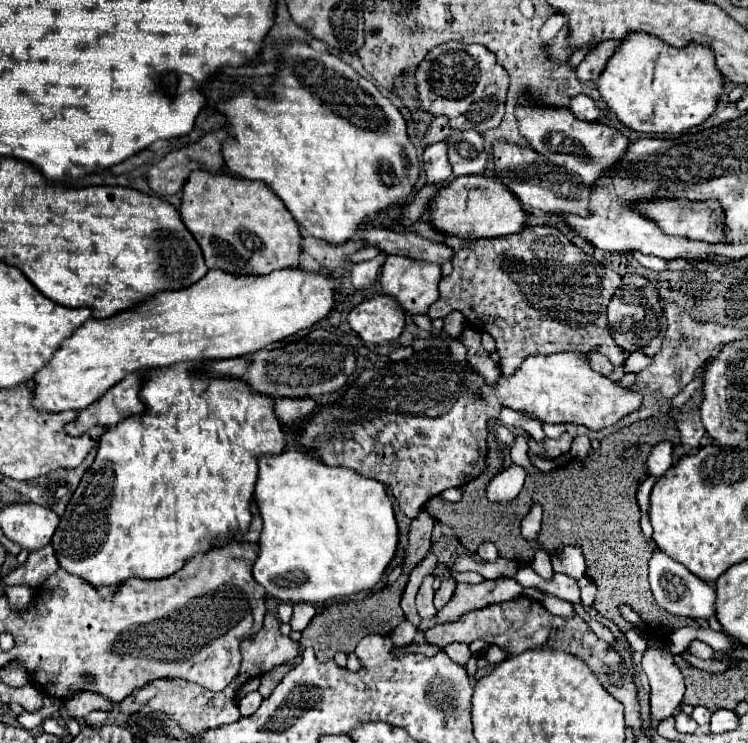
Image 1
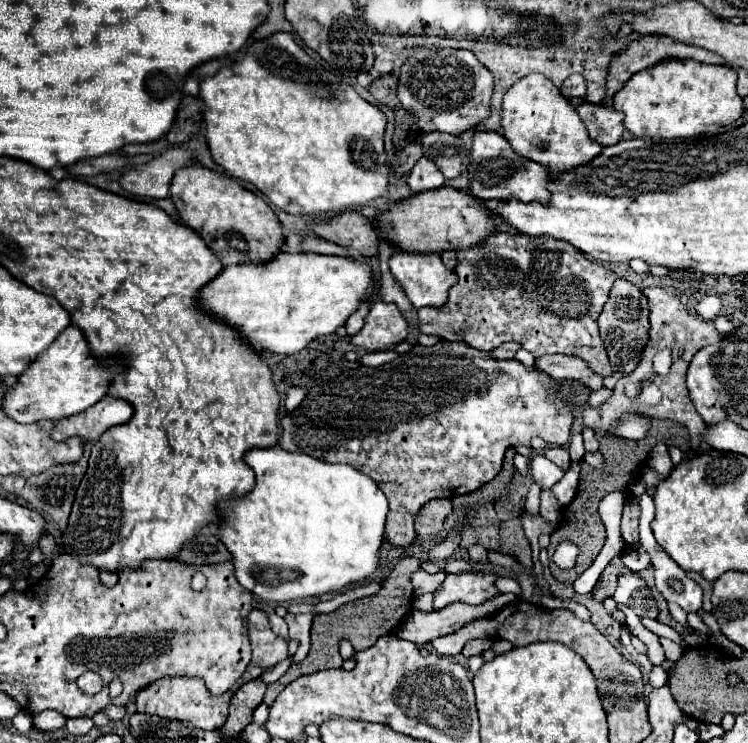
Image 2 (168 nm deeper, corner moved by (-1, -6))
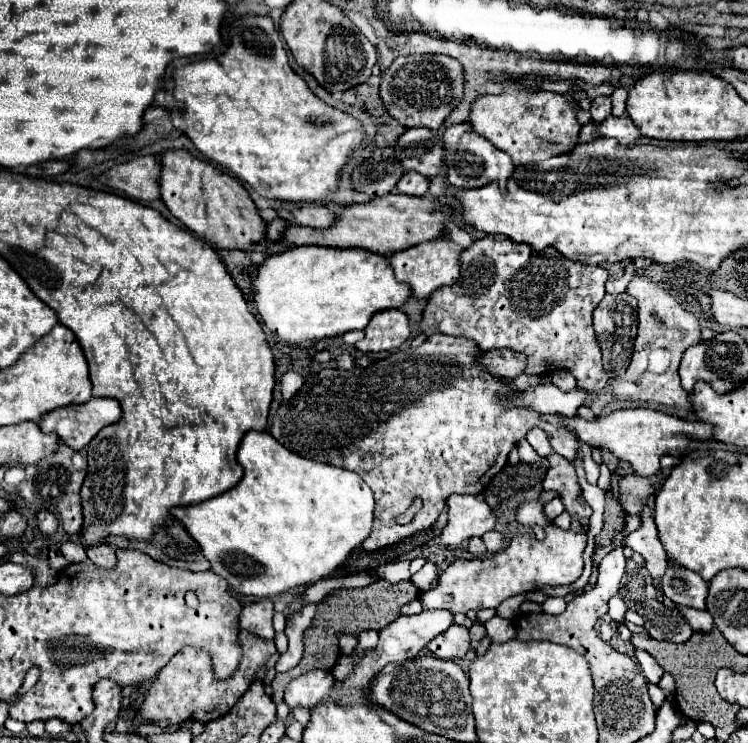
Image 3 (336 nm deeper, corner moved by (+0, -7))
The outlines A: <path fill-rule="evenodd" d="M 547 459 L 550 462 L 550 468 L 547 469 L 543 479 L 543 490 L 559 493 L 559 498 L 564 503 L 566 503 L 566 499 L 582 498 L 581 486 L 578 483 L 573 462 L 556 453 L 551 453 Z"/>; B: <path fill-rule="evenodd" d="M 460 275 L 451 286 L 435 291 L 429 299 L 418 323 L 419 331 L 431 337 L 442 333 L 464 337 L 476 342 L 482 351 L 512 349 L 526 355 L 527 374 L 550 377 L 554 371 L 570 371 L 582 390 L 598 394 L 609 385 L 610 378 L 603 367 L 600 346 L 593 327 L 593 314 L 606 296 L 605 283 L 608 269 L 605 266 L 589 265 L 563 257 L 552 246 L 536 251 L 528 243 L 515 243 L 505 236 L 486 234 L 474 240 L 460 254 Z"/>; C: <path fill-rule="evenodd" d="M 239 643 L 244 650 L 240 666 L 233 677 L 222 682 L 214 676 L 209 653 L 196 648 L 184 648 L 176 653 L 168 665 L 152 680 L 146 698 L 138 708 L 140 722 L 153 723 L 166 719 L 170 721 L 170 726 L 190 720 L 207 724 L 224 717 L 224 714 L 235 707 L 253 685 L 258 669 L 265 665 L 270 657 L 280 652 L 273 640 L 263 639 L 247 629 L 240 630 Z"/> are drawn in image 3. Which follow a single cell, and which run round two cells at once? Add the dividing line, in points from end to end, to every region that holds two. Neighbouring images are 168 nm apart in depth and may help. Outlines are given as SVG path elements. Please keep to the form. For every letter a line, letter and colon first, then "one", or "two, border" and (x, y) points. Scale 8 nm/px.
A: one
B: one
C: one

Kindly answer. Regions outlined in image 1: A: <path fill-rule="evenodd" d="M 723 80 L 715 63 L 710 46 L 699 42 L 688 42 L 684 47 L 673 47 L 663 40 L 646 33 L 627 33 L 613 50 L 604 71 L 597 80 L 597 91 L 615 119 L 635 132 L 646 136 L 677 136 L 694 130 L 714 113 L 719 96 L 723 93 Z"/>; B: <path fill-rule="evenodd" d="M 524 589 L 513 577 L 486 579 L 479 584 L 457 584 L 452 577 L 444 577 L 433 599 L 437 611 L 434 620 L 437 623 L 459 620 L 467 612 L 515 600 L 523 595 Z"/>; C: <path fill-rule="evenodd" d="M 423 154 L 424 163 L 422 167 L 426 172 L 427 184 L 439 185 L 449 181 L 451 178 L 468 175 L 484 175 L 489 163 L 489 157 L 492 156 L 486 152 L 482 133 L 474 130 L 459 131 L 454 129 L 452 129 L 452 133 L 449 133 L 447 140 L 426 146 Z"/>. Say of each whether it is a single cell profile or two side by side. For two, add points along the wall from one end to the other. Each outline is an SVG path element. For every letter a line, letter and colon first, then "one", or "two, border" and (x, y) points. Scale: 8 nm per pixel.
A: one
B: two, border (457, 584), (449, 599), (437, 611)
C: two, border (447, 140), (447, 158), (453, 177)

